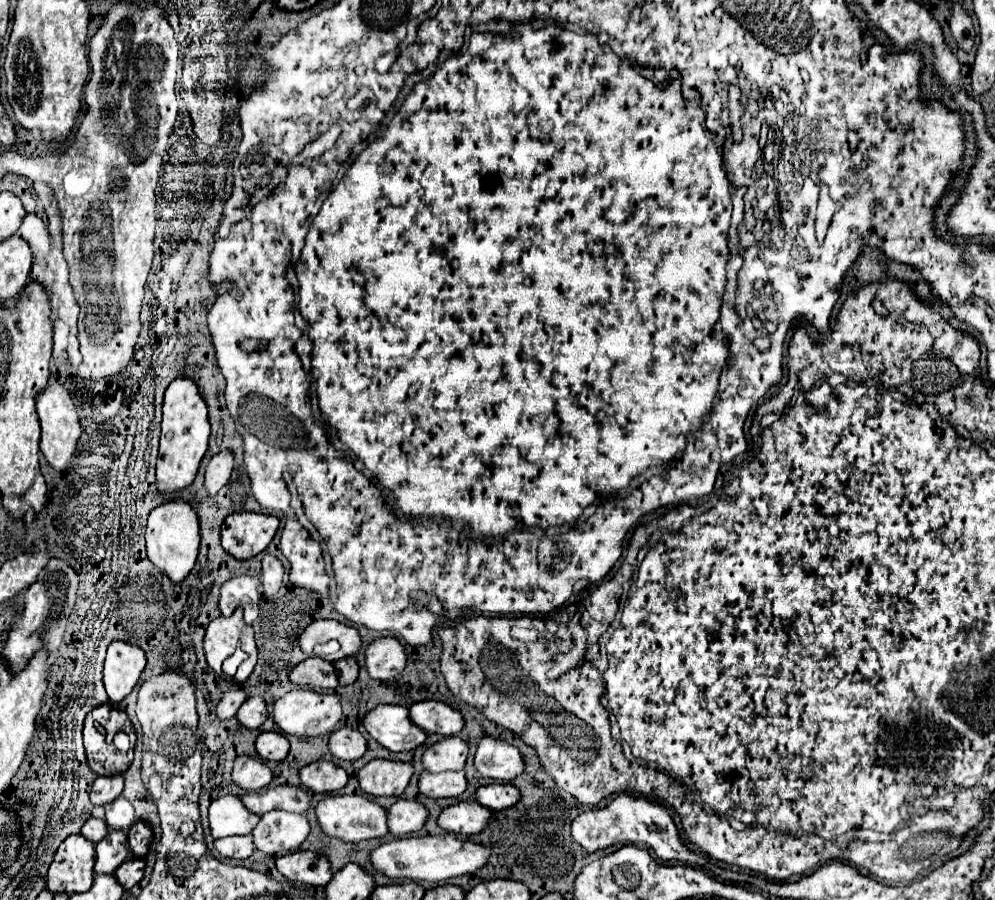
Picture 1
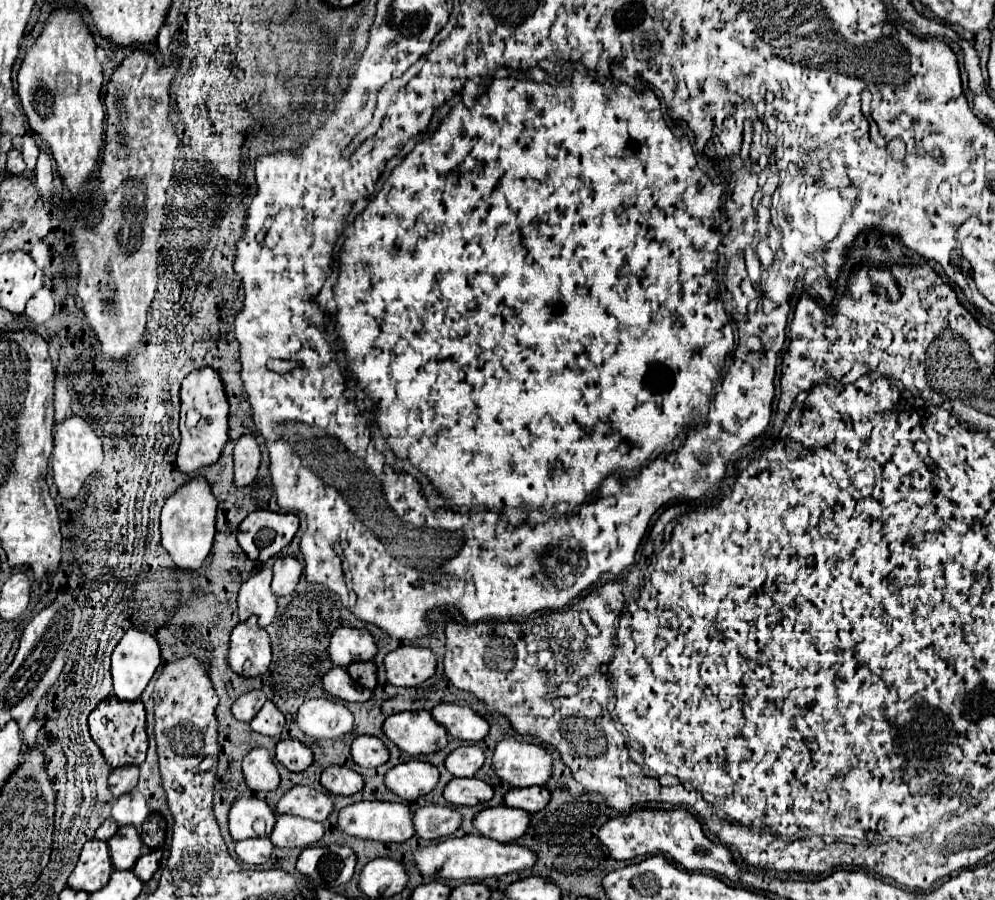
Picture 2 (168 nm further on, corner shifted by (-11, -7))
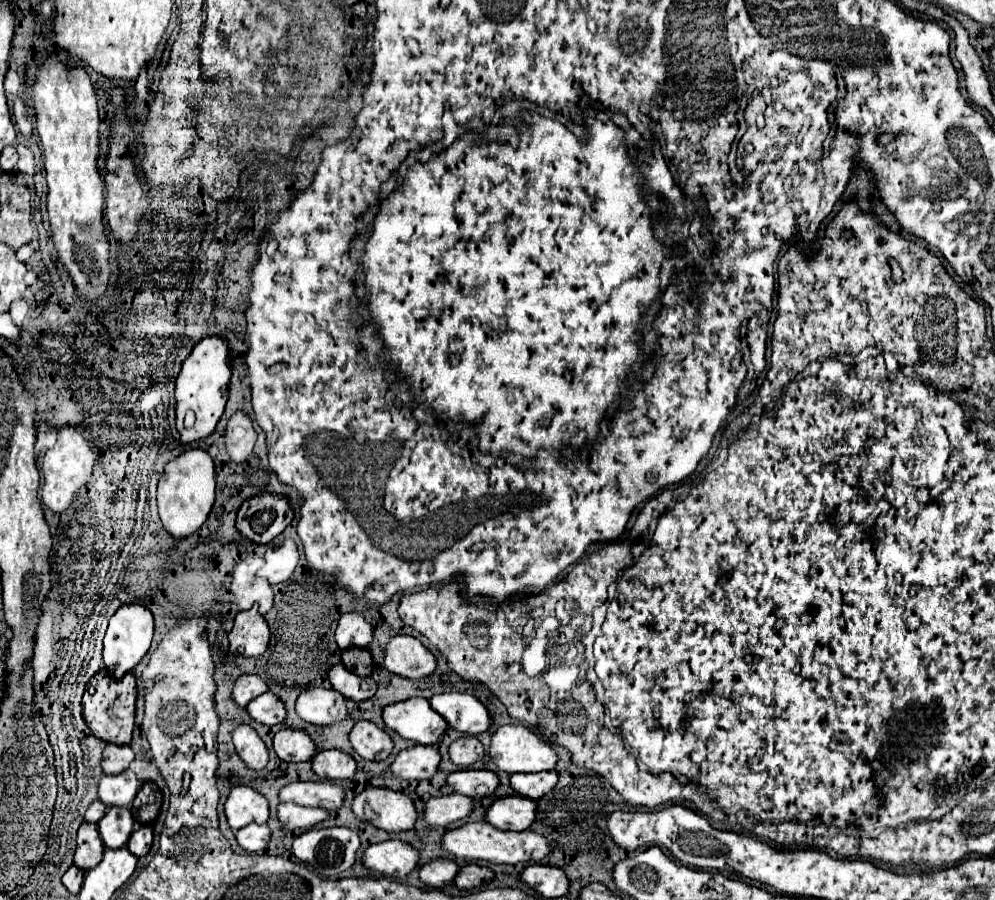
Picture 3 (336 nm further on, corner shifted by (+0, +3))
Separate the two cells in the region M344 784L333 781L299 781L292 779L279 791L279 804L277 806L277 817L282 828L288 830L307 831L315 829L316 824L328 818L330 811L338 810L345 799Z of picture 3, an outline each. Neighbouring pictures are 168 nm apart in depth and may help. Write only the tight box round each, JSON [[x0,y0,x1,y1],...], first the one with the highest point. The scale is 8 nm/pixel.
[[279,779,345,813],[277,802,328,831]]

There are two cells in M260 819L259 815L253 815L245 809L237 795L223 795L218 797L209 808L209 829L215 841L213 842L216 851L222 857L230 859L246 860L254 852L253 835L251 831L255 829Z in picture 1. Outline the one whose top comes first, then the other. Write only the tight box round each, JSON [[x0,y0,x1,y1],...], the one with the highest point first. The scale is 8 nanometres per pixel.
[[209,795,260,839],[213,834,255,860]]

